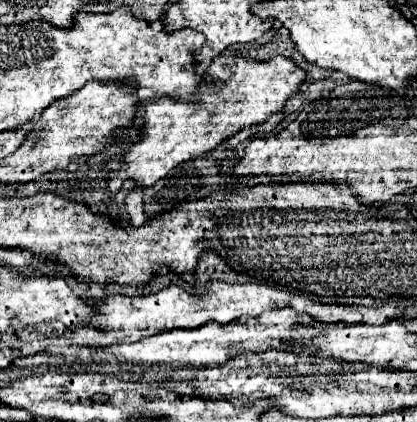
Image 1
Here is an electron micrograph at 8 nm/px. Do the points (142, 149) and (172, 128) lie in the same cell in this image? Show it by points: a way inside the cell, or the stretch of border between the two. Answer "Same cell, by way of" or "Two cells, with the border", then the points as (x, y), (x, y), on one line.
Same cell, by way of (164, 149)

